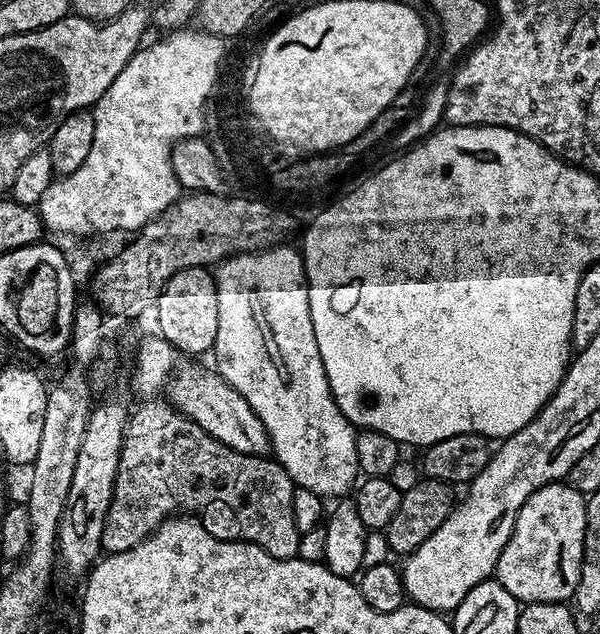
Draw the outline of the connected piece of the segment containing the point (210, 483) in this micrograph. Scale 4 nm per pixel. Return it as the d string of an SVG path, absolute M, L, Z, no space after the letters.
M148 399L143 404L144 406L137 413L135 410L129 416L128 426L124 428L124 442L118 459L118 475L114 479L114 495L110 503L110 511L106 515L106 523L102 527L100 548L105 554L130 551L130 547L142 543L170 516L202 515L206 531L210 531L210 535L214 535L218 539L223 541L248 541L251 545L261 545L266 552L278 559L296 556L298 543L300 542L300 532L294 523L294 486L290 475L275 459L269 459L267 456L242 455L238 451L226 447L226 443L222 443L218 439L214 439L206 431L202 431L202 427L198 427L198 423L191 421L185 413L179 413L175 407L168 404L167 400Z

